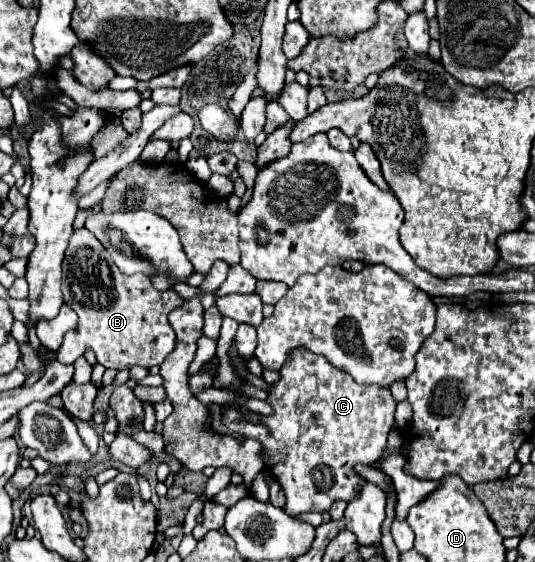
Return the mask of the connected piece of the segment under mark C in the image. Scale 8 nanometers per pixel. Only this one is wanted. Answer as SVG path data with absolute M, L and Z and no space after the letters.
M303 346L291 350L287 364L281 368L281 378L267 394L267 402L273 406L271 416L259 416L259 422L245 422L243 412L227 406L223 410L223 424L229 432L239 432L245 438L259 440L263 446L263 462L285 490L285 510L293 516L301 512L323 512L329 510L335 500L349 502L355 496L363 478L353 470L353 466L373 464L381 458L387 446L387 434L395 422L397 406L389 388L357 384L351 374L333 366L325 356L313 354Z

